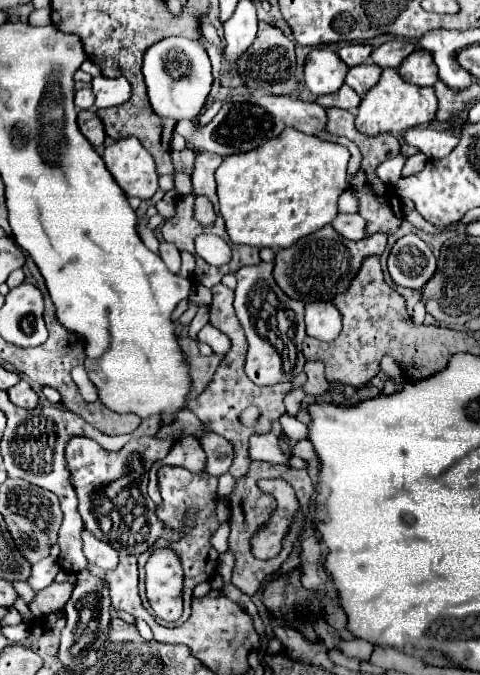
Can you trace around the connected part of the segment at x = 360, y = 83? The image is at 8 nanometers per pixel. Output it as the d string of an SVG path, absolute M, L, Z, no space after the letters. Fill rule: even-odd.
M367 62L363 66L349 68L345 84L349 84L359 96L365 96L365 92L379 82L379 76L381 76L381 68L375 66L373 62Z

